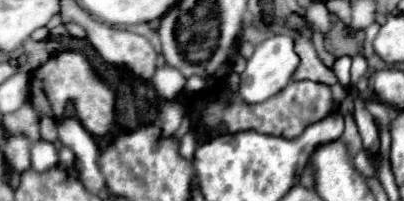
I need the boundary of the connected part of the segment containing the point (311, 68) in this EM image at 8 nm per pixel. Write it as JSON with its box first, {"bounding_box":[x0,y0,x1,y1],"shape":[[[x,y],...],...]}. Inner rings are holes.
{"bounding_box":[293,34,337,86],"shape":[[[305,34],[295,36],[295,52],[299,54],[301,64],[295,70],[293,80],[305,80],[305,78],[309,78],[309,80],[317,80],[317,82],[323,82],[323,84],[329,84],[329,86],[337,82],[333,70],[329,70],[321,62],[321,58],[317,56],[317,52],[313,48],[313,42]]]}

